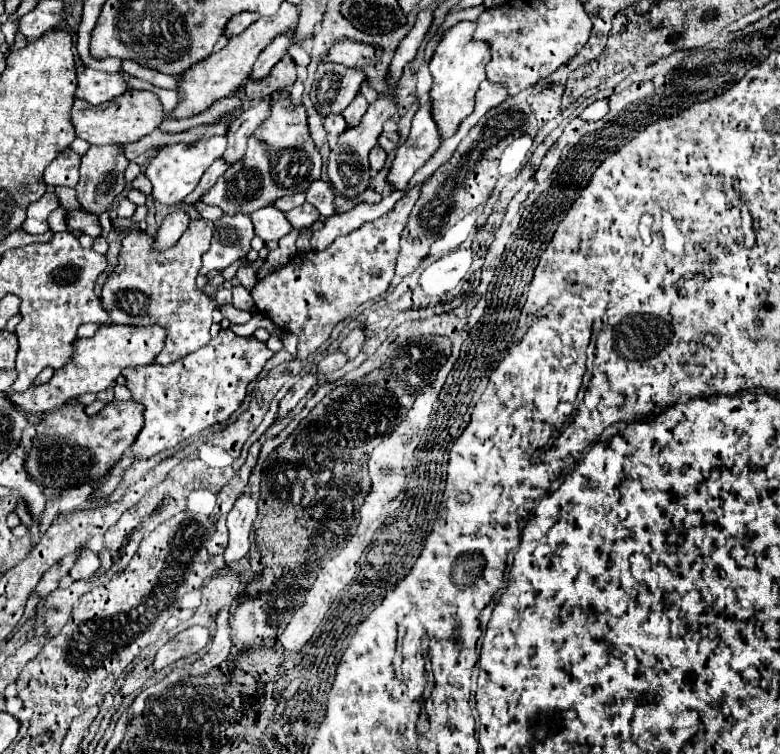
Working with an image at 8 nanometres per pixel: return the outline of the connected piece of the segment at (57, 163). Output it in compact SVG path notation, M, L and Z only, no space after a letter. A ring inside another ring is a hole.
M73 150L59 154L45 170L45 184L55 186L55 184L63 184L63 186L75 186L79 178L79 154L75 154Z

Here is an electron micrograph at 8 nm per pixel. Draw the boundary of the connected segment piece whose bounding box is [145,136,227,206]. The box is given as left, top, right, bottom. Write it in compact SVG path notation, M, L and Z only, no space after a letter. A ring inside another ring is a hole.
M211 136L211 138L195 140L193 144L177 142L161 148L145 168L145 176L153 184L151 198L163 206L179 204L187 194L195 190L207 168L225 152L225 146L227 146L227 136Z

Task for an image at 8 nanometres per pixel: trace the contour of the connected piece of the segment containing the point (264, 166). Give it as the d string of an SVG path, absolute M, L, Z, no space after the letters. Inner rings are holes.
M287 90L271 96L269 104L269 118L251 134L251 162L241 162L239 172L225 172L209 194L203 196L205 204L219 206L227 214L251 214L281 196L305 192L311 182L321 178L321 154L309 136L305 106L295 106Z

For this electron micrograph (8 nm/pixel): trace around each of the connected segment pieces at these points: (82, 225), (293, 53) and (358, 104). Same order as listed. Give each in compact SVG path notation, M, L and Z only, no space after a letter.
M67 210L65 218L67 218L69 230L81 230L89 236L99 236L101 234L101 226L99 226L97 216L91 216L91 214L81 212L81 210Z
M295 42L289 50L287 50L287 54L295 60L295 64L299 64L299 66L307 66L309 64L309 54Z
M357 94L353 98L353 102L343 110L343 118L345 118L345 122L349 126L355 126L355 122L361 120L361 116L365 114L365 110L367 110L367 100L361 94Z

